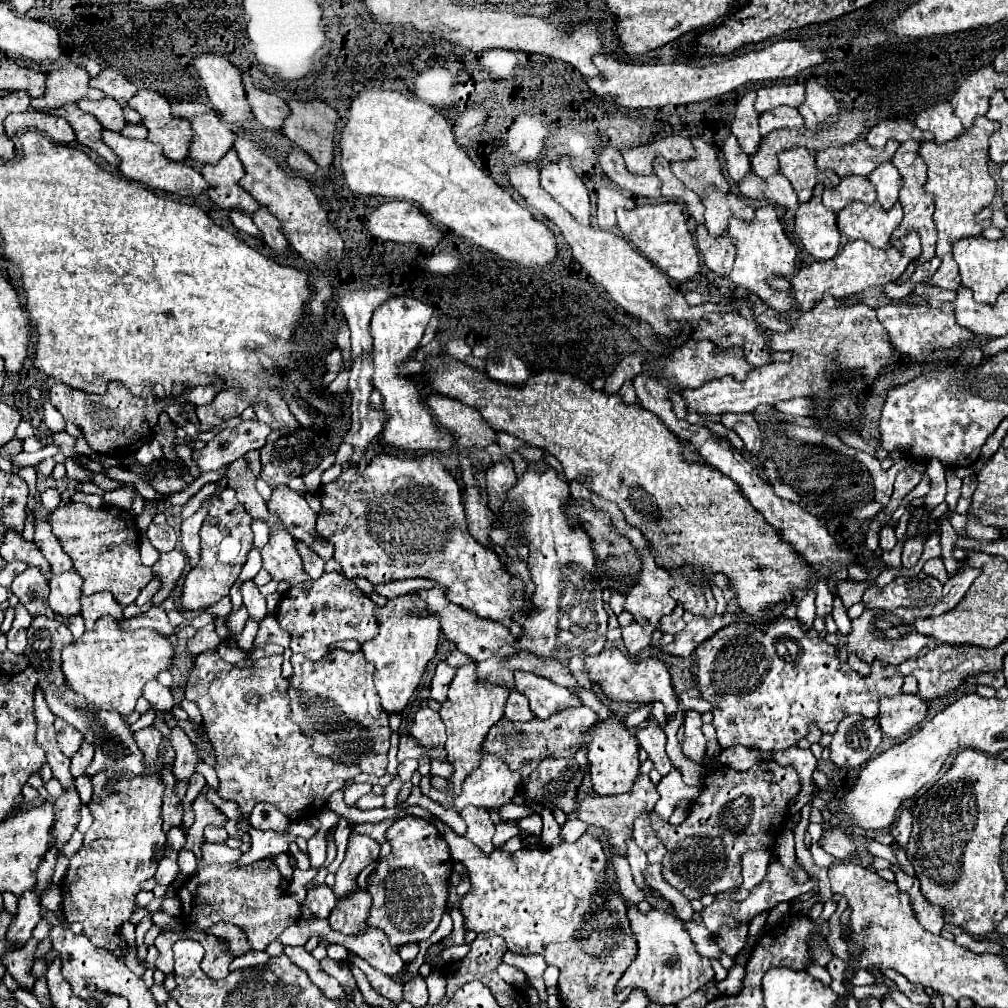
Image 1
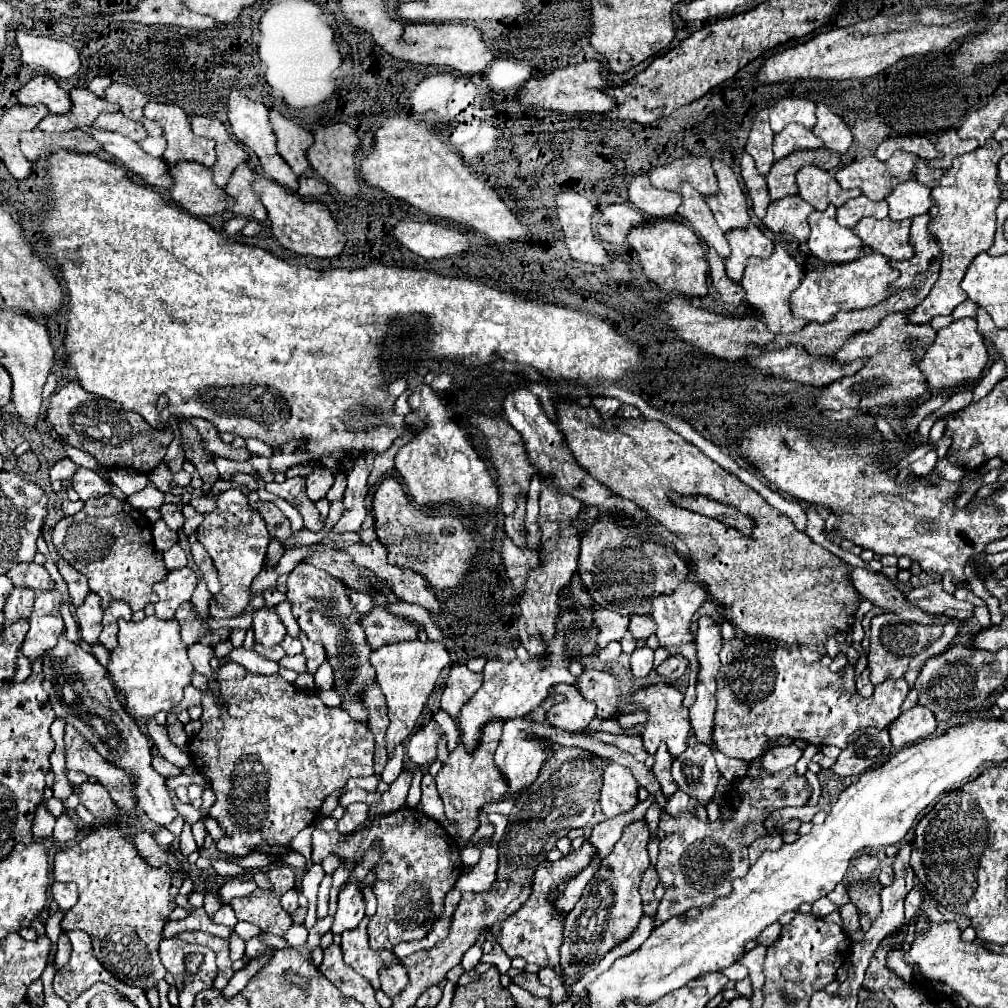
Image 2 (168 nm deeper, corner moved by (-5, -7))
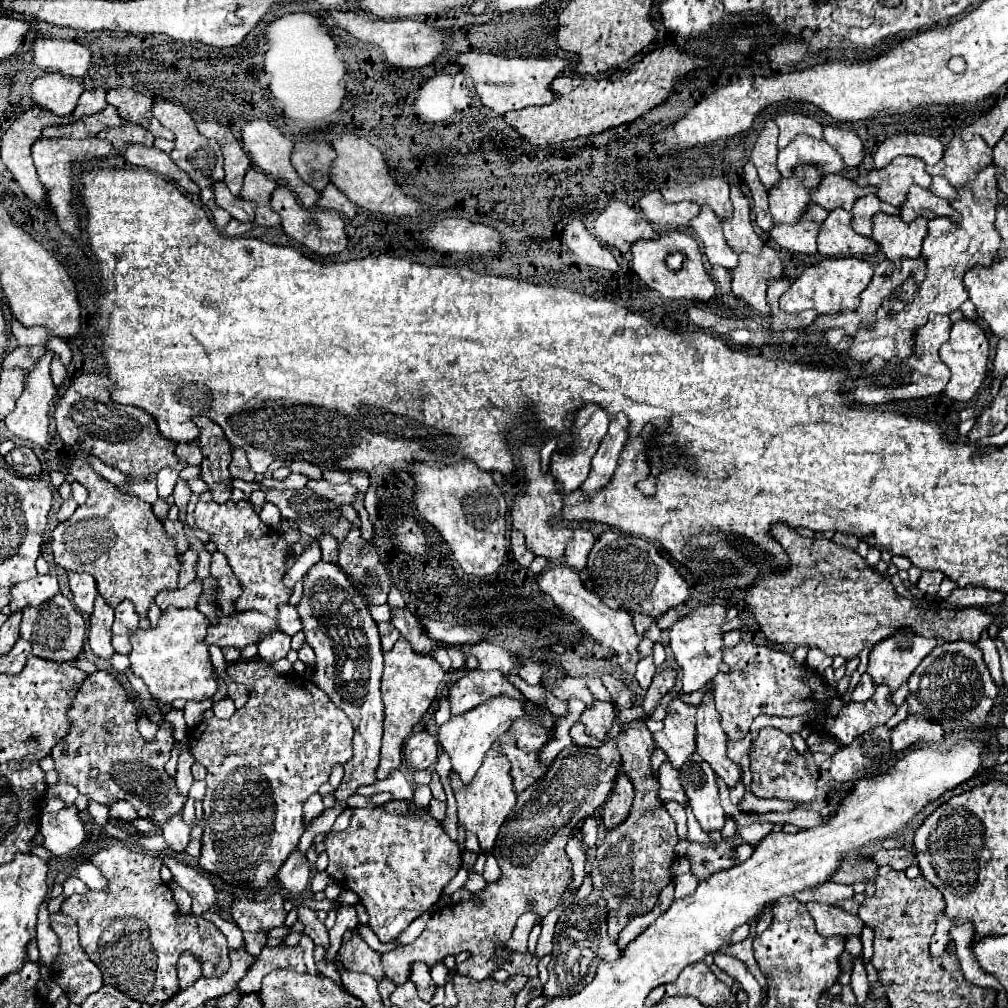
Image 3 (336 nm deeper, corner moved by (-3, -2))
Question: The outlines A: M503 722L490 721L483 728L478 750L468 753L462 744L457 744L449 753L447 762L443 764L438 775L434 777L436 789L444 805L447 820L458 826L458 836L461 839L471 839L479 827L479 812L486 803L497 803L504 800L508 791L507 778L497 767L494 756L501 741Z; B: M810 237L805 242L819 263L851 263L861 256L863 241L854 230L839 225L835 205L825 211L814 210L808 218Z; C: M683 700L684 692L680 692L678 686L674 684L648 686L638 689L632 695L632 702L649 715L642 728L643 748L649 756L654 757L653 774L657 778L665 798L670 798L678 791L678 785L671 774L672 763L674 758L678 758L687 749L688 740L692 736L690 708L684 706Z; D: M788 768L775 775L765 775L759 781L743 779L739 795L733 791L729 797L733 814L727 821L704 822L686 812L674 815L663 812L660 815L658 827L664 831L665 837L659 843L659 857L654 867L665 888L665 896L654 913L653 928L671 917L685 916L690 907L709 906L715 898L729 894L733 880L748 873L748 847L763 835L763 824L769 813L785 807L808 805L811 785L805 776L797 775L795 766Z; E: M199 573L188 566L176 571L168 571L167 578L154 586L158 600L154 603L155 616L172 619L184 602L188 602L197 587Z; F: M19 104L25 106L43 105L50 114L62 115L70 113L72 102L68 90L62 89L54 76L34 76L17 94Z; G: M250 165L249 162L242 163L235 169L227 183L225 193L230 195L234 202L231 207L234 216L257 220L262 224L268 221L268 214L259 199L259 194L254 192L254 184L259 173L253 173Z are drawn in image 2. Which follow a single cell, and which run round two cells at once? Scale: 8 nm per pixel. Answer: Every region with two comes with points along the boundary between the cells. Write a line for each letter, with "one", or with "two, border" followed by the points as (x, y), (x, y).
A: one
B: one
C: two, border (653, 756), (656, 749), (664, 743), (667, 747), (667, 752), (673, 758)
D: one
E: one
F: one
G: one

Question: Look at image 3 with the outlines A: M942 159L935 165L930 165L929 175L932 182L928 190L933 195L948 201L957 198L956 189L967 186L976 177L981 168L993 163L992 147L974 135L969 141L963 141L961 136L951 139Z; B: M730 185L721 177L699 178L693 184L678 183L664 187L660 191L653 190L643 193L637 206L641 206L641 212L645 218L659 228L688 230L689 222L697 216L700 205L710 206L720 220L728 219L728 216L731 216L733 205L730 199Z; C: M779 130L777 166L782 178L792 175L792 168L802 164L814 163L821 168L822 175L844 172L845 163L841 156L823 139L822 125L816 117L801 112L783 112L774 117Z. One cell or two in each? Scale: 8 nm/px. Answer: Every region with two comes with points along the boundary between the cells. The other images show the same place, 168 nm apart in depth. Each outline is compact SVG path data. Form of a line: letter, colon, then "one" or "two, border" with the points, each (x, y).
A: two, border (932, 176), (942, 175), (956, 188)
B: two, border (660, 191), (671, 202), (690, 200), (699, 205)
C: two, border (822, 139), (814, 138), (807, 134), (798, 134), (786, 145), (778, 149)

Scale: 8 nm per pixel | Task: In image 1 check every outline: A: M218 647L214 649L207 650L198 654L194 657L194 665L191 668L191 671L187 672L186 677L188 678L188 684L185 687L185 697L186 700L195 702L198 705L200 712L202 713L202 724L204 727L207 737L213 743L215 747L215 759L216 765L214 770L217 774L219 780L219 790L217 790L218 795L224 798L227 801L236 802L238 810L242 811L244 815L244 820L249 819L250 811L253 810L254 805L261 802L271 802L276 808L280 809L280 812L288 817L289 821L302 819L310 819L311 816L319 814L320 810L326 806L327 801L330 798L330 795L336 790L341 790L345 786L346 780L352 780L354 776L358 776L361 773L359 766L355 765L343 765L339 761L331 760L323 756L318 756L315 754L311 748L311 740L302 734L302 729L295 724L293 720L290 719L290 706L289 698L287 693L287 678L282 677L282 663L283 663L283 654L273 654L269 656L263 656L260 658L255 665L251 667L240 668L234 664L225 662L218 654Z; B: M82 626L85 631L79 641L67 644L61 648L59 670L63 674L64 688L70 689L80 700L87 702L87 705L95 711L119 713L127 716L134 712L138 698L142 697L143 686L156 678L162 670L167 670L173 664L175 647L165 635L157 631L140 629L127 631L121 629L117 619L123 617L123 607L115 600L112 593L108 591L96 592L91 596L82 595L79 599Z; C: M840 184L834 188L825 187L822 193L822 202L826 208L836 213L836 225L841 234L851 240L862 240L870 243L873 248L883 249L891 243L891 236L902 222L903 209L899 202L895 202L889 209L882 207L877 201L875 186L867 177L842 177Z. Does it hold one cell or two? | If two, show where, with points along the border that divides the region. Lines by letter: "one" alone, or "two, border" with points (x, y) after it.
A: one
B: two, border (116, 619), (110, 615), (102, 615), (91, 629), (85, 630)
C: two, border (876, 201), (872, 203), (865, 203), (859, 200), (850, 201), (836, 213)

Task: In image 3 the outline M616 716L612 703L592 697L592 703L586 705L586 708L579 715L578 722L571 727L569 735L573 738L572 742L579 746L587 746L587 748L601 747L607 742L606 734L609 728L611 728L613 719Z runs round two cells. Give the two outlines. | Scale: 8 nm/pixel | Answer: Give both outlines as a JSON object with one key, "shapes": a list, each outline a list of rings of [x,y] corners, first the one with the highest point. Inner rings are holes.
{"shapes":[[[[592,697],[592,703],[581,711],[578,722],[583,724],[588,735],[603,740],[616,716],[612,703]]],[[[576,722],[571,727],[569,735],[573,738],[572,742],[578,744],[579,746],[590,747],[601,747],[607,742],[607,739],[599,740],[594,736],[588,735],[585,732],[585,727],[580,722]]]]}

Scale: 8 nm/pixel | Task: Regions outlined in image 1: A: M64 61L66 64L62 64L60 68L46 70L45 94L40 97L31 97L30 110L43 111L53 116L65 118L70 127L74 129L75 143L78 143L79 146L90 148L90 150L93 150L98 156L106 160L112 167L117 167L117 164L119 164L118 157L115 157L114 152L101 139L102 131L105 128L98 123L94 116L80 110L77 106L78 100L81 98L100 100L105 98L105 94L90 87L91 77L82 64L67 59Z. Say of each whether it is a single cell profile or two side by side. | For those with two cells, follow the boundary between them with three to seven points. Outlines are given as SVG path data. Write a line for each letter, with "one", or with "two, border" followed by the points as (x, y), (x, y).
A: two, border (76, 103), (68, 101), (46, 111)

